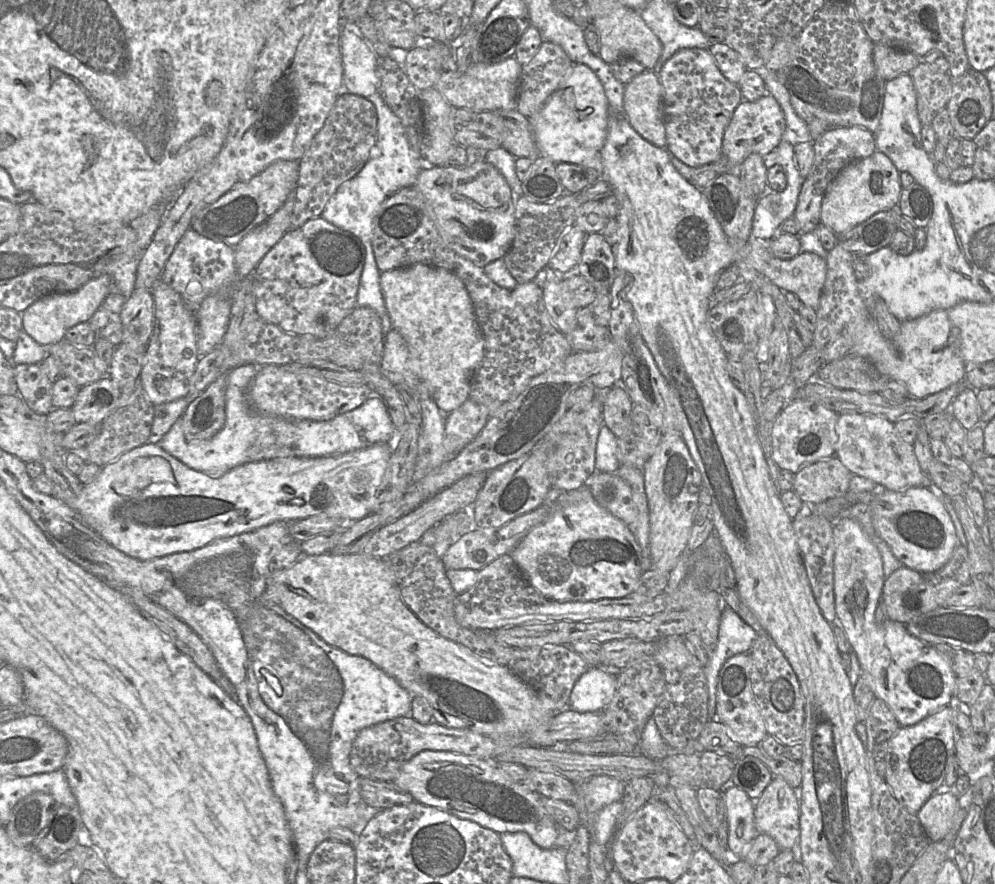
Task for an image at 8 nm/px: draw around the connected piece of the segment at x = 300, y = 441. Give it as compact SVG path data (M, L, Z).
M247 364L227 374L226 421L217 435L205 441L189 442L179 418L157 445L191 469L222 475L249 462L286 457L333 456L395 441L395 431L387 407L381 398L373 394L356 409L327 421L295 421L259 413L248 399L248 390L259 367Z

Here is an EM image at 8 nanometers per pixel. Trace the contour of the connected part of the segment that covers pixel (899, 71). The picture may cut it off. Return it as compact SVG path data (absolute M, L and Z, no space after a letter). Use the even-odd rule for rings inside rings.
M876 43L873 46L873 61L879 76L889 81L900 75L909 74L922 59L910 51Z

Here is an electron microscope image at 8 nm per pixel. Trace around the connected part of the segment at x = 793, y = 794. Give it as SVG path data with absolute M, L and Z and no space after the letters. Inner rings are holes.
M774 777L761 796L754 800L754 821L759 834L770 836L781 850L797 850L800 840L800 801L796 789L781 777Z

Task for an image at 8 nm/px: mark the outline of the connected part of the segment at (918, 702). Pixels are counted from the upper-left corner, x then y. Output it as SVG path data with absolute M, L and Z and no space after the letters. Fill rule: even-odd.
M839 517L834 520L833 538L836 618L857 656L861 678L866 679L875 697L883 700L890 707L900 726L914 725L943 707L958 705L959 703L954 699L955 674L935 647L910 634L905 624L890 619L882 624L876 622L875 612L885 581L883 562L877 547L865 535L859 522L850 517Z

